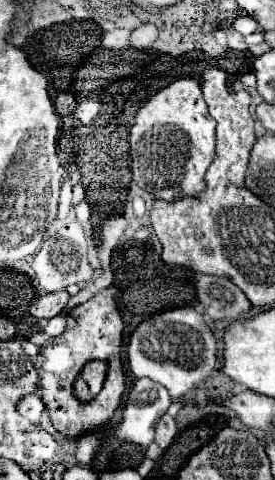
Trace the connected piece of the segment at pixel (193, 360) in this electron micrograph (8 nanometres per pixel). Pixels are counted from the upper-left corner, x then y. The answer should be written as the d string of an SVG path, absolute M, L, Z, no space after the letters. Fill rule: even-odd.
M184 306L176 310L160 312L144 322L130 336L128 364L136 378L150 378L160 382L172 396L172 400L186 398L196 390L216 366L216 340L194 308Z

